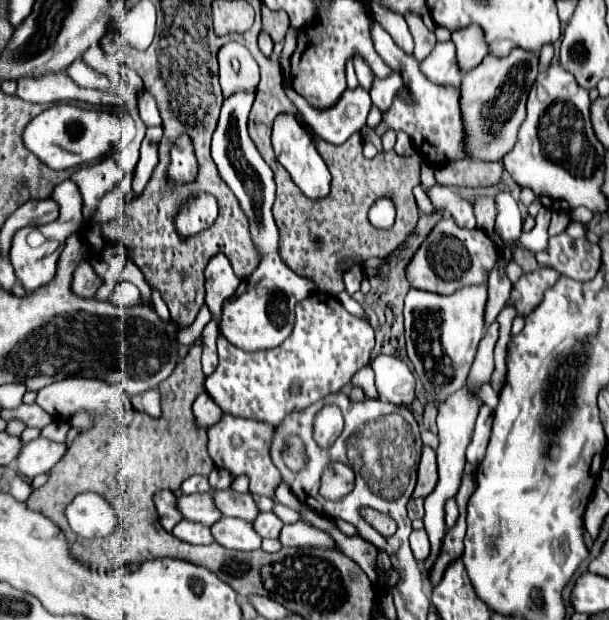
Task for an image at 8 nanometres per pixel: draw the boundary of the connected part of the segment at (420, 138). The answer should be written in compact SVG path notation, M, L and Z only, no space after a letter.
M376 21L370 27L370 35L372 35L374 49L378 51L378 55L384 59L384 63L388 63L388 67L392 67L394 71L400 71L400 75L404 79L404 87L414 95L414 105L402 103L402 99L396 97L390 111L386 111L382 115L382 123L376 127L376 133L382 137L388 129L406 131L412 137L412 143L416 147L416 151L420 153L420 157L428 163L466 159L466 153L462 151L464 127L462 127L462 119L460 119L460 111L458 111L458 89L430 83L420 73L418 61L414 57L406 55Z

